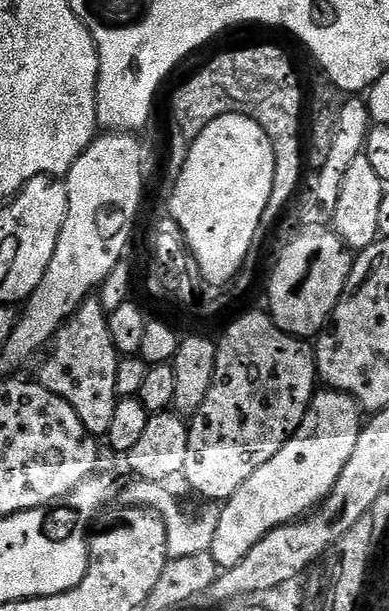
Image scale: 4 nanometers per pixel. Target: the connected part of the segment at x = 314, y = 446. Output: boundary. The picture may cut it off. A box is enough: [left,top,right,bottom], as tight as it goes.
[209,391,363,571]

